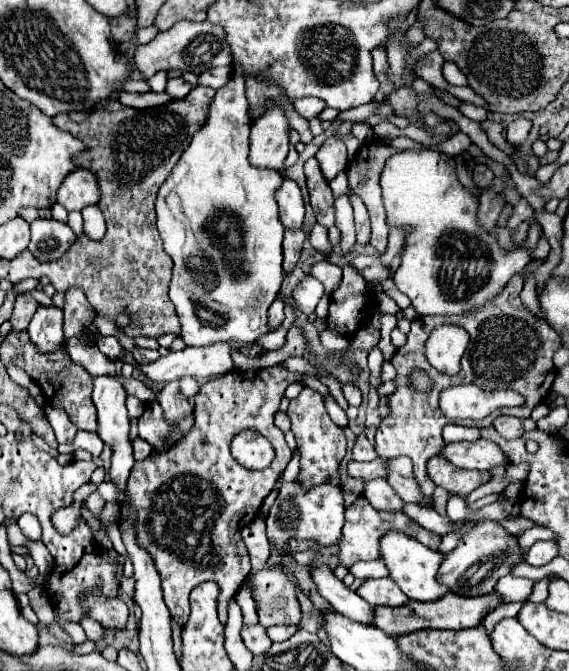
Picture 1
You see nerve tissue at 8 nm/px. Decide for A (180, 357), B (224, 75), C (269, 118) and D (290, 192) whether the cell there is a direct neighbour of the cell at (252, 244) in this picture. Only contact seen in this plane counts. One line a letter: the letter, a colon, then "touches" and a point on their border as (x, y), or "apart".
A: touches (212, 344)
B: touches (229, 81)
C: touches (248, 154)
D: touches (278, 206)

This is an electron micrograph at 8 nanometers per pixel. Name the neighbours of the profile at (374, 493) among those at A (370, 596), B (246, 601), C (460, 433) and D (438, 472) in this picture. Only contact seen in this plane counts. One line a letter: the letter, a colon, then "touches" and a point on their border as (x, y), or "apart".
A: apart
B: apart
C: apart
D: apart

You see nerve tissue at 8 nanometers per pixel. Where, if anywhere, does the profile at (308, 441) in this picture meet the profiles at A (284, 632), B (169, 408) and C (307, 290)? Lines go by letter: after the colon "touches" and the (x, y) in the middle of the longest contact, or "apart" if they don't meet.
A: apart
B: apart
C: apart

